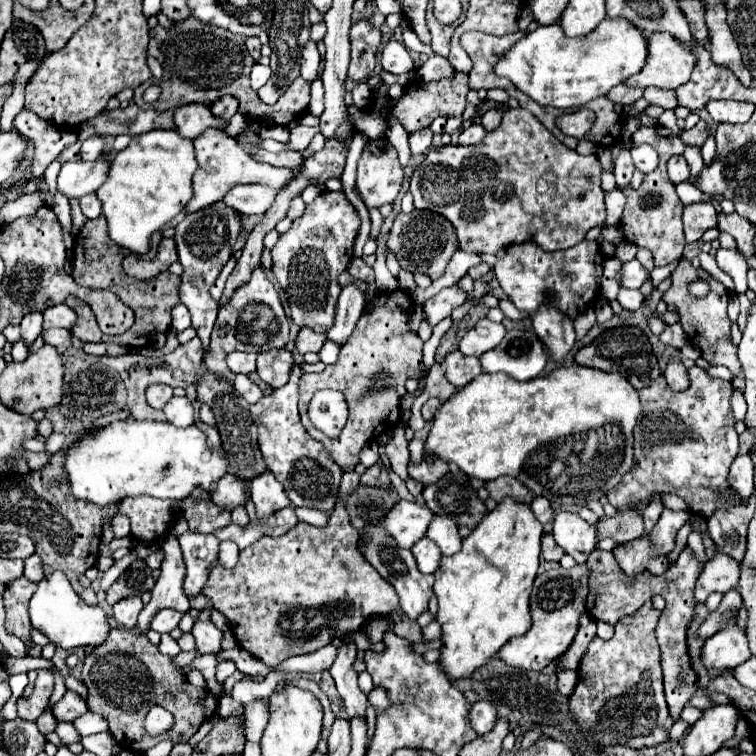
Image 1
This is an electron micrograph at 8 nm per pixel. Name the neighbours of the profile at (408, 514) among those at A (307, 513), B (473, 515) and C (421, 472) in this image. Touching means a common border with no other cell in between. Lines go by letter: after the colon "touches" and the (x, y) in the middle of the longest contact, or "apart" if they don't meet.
A: apart
B: touches (430, 509)
C: apart

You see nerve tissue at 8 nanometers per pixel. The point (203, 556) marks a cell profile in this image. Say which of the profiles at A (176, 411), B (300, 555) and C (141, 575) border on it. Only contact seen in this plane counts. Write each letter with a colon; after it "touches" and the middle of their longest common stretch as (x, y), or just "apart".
A: apart
B: touches (207, 577)
C: apart

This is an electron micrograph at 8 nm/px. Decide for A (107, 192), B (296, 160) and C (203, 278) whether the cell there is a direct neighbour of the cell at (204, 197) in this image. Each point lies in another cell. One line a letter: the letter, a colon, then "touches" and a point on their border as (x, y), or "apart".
A: touches (192, 176)
B: touches (271, 164)
C: touches (204, 206)

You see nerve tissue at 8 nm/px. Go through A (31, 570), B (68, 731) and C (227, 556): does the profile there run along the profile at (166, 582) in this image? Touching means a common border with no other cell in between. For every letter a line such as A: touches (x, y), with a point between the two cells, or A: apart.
A: apart
B: apart
C: apart

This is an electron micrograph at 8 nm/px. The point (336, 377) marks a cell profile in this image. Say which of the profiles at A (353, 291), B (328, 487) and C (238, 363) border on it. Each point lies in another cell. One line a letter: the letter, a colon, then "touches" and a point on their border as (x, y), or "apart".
A: touches (352, 331)
B: touches (308, 431)
C: apart

